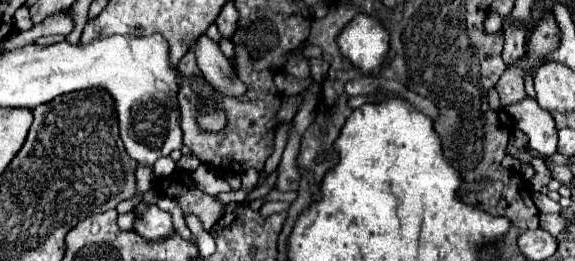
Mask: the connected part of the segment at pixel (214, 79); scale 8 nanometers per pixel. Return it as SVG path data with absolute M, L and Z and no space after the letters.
M200 36L194 54L198 60L198 68L216 90L222 90L224 96L234 96L234 98L246 94L246 84L242 84L238 76L234 76L230 60L220 52L216 42L212 42L208 36Z

